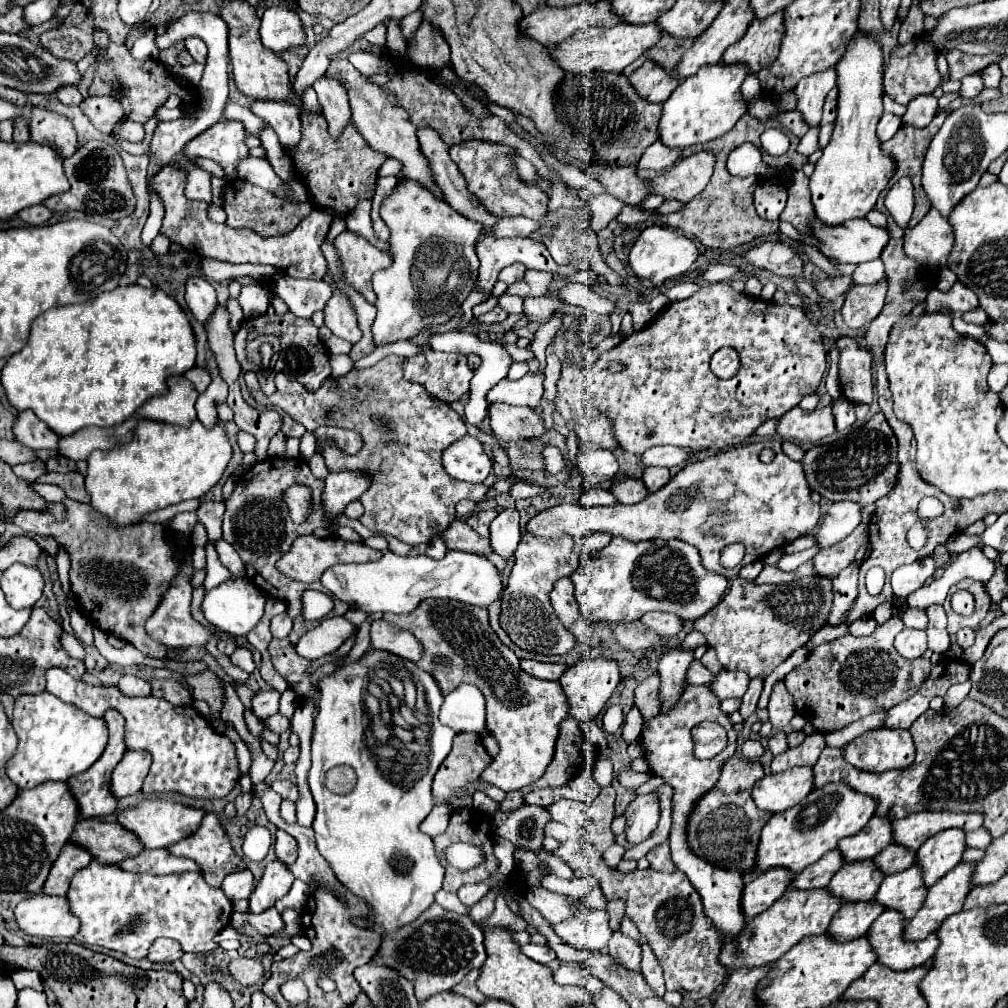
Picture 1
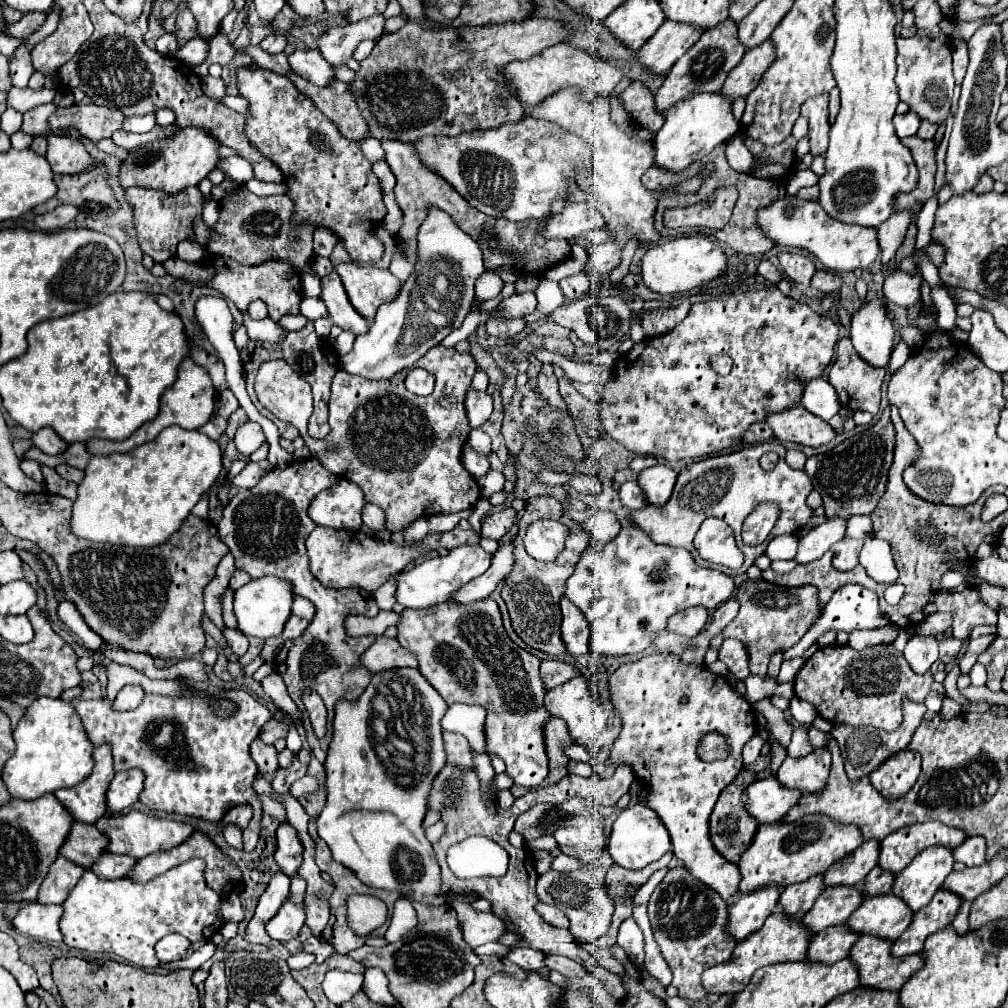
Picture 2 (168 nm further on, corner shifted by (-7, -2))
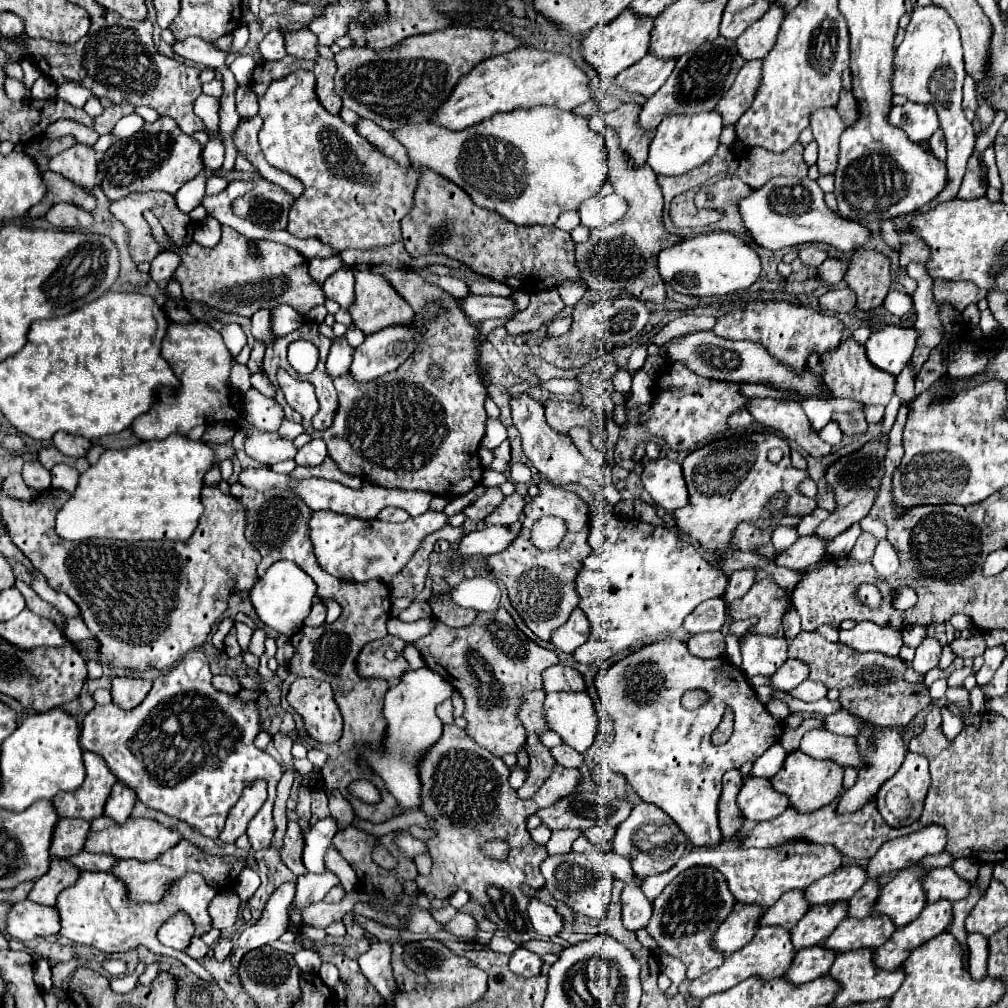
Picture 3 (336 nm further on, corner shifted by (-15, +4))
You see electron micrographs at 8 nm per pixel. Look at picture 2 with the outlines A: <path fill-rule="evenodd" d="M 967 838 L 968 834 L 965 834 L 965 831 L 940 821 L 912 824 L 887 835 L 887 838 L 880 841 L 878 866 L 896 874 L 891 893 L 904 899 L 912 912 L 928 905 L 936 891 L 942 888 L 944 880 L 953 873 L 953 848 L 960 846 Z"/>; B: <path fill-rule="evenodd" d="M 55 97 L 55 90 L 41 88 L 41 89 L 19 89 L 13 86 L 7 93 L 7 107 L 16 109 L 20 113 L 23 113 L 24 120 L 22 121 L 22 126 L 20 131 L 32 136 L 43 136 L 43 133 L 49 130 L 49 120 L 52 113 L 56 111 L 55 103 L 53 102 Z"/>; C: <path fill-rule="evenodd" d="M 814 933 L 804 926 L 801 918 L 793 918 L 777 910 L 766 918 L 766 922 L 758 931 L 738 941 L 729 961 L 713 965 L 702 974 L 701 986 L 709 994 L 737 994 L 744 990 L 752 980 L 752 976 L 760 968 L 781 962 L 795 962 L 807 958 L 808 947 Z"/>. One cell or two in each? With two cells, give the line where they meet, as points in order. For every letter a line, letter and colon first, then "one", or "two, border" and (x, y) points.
A: two, border (952, 848), (939, 844), (927, 846), (896, 874)
B: two, border (52, 102), (38, 104), (23, 113)
C: one

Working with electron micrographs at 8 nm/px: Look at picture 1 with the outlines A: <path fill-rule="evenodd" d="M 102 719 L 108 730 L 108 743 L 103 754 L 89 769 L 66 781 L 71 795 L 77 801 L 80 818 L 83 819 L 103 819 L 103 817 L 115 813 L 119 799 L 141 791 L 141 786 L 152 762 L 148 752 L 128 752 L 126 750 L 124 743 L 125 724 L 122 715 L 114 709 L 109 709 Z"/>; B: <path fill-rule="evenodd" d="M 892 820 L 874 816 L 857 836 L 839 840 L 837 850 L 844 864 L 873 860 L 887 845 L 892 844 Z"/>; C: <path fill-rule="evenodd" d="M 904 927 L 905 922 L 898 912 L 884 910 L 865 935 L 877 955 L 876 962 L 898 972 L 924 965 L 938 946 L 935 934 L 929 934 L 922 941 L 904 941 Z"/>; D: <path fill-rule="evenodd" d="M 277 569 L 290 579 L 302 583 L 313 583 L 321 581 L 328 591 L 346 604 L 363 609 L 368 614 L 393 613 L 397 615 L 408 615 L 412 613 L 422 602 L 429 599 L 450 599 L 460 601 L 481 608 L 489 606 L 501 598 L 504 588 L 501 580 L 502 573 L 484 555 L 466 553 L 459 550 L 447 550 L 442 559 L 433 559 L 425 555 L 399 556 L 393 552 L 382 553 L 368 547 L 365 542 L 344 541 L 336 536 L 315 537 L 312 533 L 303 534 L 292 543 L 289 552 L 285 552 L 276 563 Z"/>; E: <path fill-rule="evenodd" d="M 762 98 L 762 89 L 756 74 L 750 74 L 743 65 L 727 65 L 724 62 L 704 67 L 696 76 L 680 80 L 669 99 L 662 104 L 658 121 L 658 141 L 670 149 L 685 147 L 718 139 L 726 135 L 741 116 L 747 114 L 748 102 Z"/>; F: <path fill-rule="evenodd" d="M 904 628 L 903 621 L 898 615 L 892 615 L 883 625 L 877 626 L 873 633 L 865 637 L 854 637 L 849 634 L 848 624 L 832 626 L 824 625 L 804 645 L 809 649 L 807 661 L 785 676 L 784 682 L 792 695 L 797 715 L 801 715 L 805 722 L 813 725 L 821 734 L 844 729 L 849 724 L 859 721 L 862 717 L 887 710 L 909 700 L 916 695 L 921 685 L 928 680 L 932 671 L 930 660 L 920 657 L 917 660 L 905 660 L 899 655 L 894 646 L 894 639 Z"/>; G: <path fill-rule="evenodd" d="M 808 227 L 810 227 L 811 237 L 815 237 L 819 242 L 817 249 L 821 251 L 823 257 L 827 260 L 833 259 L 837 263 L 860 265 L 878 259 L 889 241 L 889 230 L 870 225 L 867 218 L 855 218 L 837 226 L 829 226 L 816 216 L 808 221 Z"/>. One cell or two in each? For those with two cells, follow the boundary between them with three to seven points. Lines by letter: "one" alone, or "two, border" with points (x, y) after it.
A: two, border (126, 750), (109, 774), (109, 791), (117, 800)
B: one
C: one
D: two, border (383, 556), (377, 560), (366, 562), (334, 564), (320, 576), (320, 580)
E: two, border (749, 73), (740, 85), (742, 97), (747, 102)
F: two, border (848, 634), (822, 642), (810, 650)
G: one

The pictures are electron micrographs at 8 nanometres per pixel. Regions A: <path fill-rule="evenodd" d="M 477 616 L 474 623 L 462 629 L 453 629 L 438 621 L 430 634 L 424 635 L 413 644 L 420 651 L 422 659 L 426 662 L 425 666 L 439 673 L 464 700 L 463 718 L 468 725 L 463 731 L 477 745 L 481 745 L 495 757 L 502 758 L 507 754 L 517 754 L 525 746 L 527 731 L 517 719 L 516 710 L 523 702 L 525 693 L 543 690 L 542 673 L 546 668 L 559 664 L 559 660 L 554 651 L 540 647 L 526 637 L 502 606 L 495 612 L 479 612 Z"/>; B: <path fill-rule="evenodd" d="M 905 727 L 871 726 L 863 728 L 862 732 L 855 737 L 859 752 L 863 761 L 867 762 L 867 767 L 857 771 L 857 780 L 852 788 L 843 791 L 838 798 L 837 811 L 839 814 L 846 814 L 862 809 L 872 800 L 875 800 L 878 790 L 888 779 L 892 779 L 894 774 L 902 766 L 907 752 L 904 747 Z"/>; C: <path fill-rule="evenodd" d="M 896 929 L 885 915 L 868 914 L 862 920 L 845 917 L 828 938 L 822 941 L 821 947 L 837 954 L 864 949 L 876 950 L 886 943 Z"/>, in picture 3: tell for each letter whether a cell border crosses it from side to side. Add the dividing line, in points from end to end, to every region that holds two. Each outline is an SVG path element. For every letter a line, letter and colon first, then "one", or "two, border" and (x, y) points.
A: one
B: one
C: one

